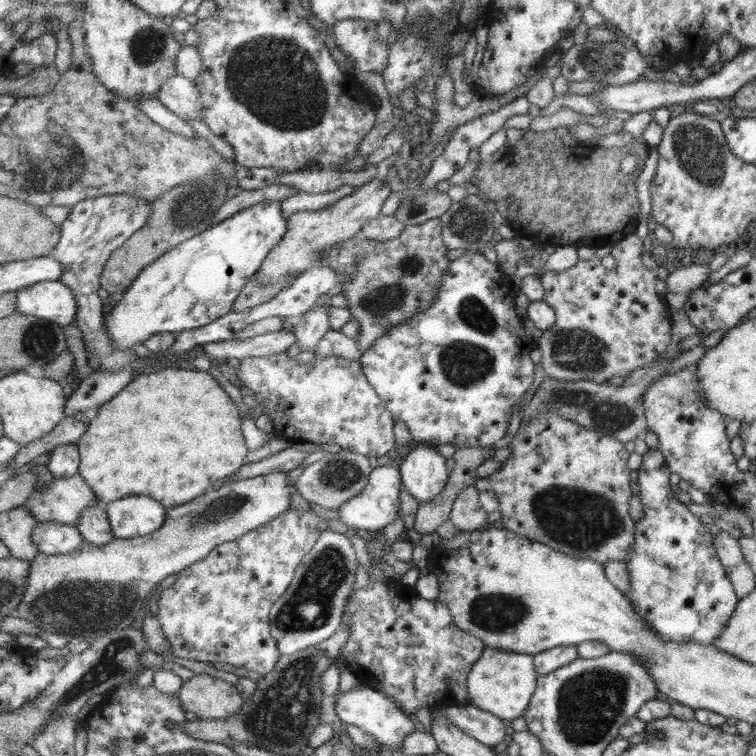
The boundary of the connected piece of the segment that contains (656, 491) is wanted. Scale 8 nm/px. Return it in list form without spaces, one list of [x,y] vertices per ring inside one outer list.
[[[657,447],[646,450],[636,471],[643,516],[635,522],[633,548],[624,561],[630,586],[625,595],[661,640],[712,645],[739,598],[717,559],[705,525],[676,500],[675,489],[668,482],[667,463]]]

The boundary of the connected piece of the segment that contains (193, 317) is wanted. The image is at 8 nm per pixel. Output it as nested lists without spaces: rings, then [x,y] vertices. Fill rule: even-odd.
[[[267,200],[233,215],[215,226],[185,240],[171,251],[150,264],[135,283],[128,288],[123,298],[113,302],[113,308],[105,317],[106,329],[117,348],[133,348],[159,332],[188,331],[211,324],[234,310],[238,296],[246,284],[260,271],[269,253],[284,238],[288,220],[283,216],[281,203],[284,200]]]

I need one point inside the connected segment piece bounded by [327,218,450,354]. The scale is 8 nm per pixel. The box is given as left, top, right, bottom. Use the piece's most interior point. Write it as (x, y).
(393, 280)

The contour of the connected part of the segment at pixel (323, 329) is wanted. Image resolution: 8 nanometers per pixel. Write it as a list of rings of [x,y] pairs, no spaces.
[[[319,305],[298,317],[294,333],[296,334],[296,344],[301,351],[315,348],[321,342],[321,338],[332,329],[330,327],[332,308],[332,306]]]

